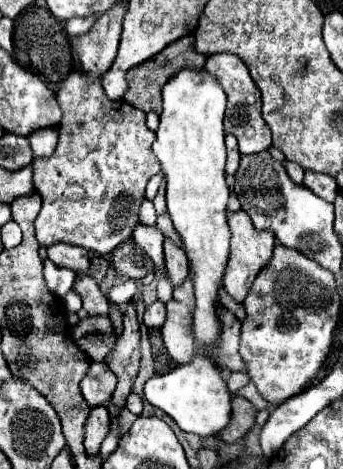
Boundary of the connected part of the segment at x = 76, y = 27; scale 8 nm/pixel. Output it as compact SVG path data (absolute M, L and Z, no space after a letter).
M88 16L88 18L74 18L66 22L66 33L68 36L80 36L86 34L88 28L92 28L96 16Z

